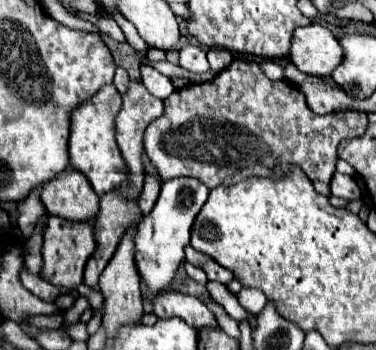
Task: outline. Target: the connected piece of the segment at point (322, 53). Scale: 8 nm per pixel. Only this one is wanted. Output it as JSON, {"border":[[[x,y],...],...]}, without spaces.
{"border":[[[311,23],[297,27],[291,41],[291,61],[309,75],[329,75],[343,59],[337,37],[323,25]]]}

